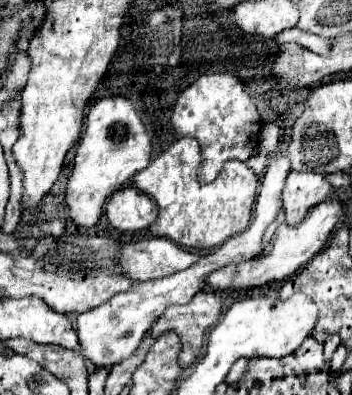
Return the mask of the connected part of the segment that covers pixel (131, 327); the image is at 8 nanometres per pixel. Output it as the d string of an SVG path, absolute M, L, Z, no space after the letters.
M279 155L273 159L273 163L267 167L263 179L261 179L261 189L257 195L255 211L249 221L249 227L243 233L237 233L233 239L227 239L223 245L219 245L215 251L193 263L187 271L181 271L177 275L169 275L165 279L155 279L149 283L135 283L133 289L127 293L117 293L109 301L101 303L99 307L93 307L77 317L77 337L81 351L79 355L85 357L91 365L95 367L109 367L115 363L121 363L127 359L141 343L143 335L149 331L153 321L165 311L167 305L175 303L189 303L191 297L203 289L203 279L211 271L225 267L225 265L239 265L249 259L255 259L263 251L263 233L265 229L277 219L277 215L283 211L283 185L289 173L289 159L285 155Z

